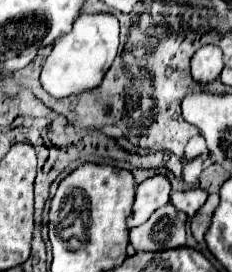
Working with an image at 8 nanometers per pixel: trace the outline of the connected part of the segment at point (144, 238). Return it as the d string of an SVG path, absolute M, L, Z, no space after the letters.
M171 204L155 210L151 218L131 230L131 244L135 252L159 252L159 248L185 246L185 222L187 216L175 210Z

